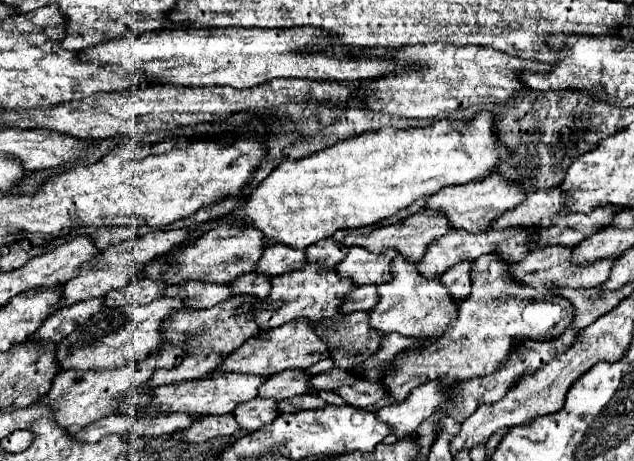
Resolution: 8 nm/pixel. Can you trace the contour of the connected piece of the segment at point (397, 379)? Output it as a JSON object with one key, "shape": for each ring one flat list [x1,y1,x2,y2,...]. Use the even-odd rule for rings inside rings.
{"shape":[[499,254,481,256,471,268,471,294,459,302,459,314,449,322,447,330,439,338,431,338,431,342,419,352,411,352,411,346,415,346,411,338,403,338,401,334,385,336,381,344,383,348,361,364,363,376,369,380,381,380,387,376,385,384,391,396,395,402,403,402,413,388,435,378,453,382,493,374,503,366,519,342,549,342,561,336,571,326,575,308,563,296,555,296,551,292,553,288,535,288,515,282,515,278,507,274,509,266,511,264],[395,362,397,366,387,374,387,366]]}

